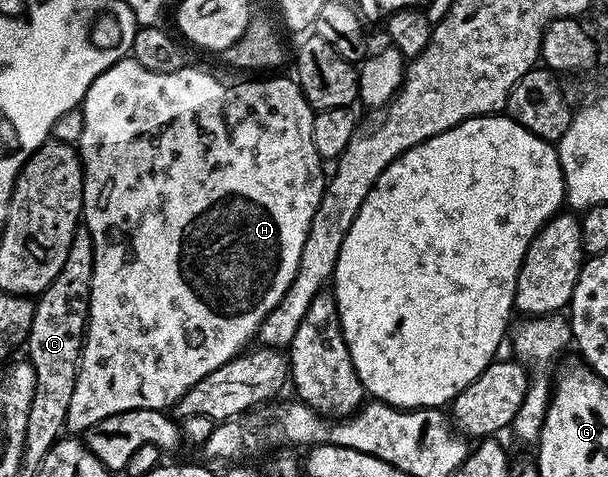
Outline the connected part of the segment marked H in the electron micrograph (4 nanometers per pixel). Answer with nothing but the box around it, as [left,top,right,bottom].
[65,57,327,433]

